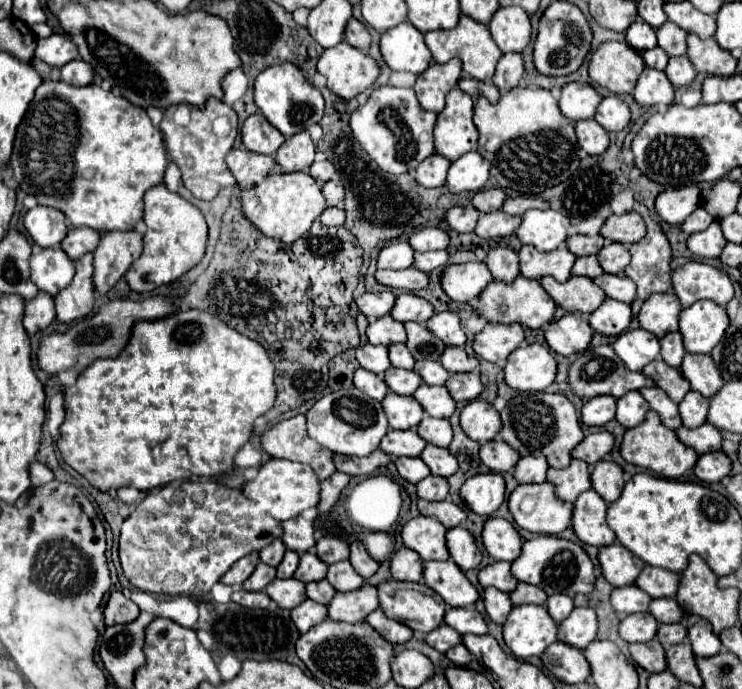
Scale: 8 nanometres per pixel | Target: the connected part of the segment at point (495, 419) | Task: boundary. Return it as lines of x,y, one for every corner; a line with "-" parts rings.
474,399
462,409
460,427
470,439
478,443
486,443
490,439
496,439
496,435
502,429
502,421
500,421
500,413
490,403
482,399

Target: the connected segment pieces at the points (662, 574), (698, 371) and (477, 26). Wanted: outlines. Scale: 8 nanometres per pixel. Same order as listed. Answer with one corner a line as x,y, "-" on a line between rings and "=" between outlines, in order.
646,565
636,579
636,585
640,589
644,589
646,593
650,593
650,597
654,597
654,599
674,597
674,593
678,591
678,585
680,585
680,575
670,573
666,569
=
688,353
682,361
682,373
690,381
692,389
708,399
712,399
724,385
718,367
714,365
714,361
710,361
710,355
=
460,15
460,21
454,29
430,31
424,37
426,37
426,45
436,63
446,63
452,57
458,57
462,61
462,71
466,71
470,77
480,79
480,81
488,81
494,77
494,69
496,69
498,59
502,57
502,51
498,49
498,45
494,45
494,39
490,37
490,31
486,25
474,21
466,15

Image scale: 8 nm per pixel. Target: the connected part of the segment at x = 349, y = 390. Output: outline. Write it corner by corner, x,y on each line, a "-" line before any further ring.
354,385
324,395
318,403
312,405
306,417
308,417
308,435
322,447
344,455
358,455
358,457
370,455
374,449
378,449
382,437
388,431
386,413
380,401
374,401
370,395
362,393

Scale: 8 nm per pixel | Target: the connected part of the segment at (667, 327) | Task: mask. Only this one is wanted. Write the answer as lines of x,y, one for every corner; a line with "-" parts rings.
656,293
644,301
638,313
638,321
642,329
662,339
666,333
678,331
680,311
682,307
678,297
674,297
674,293

